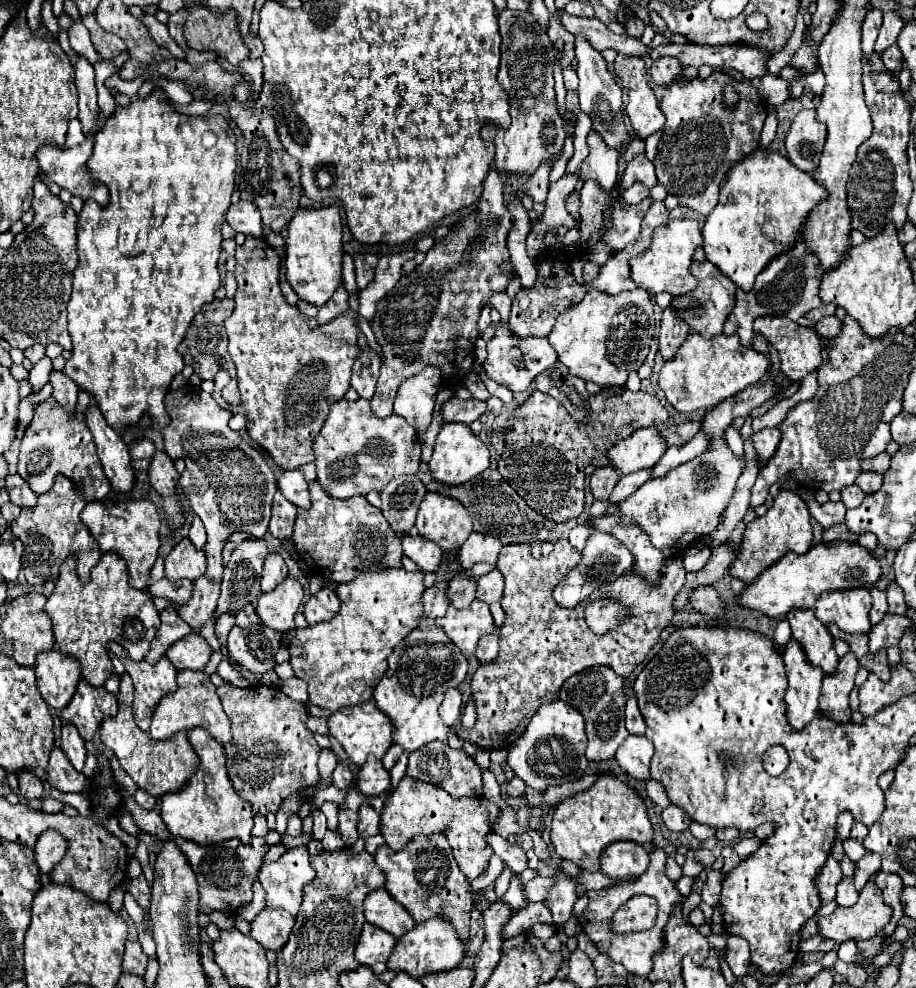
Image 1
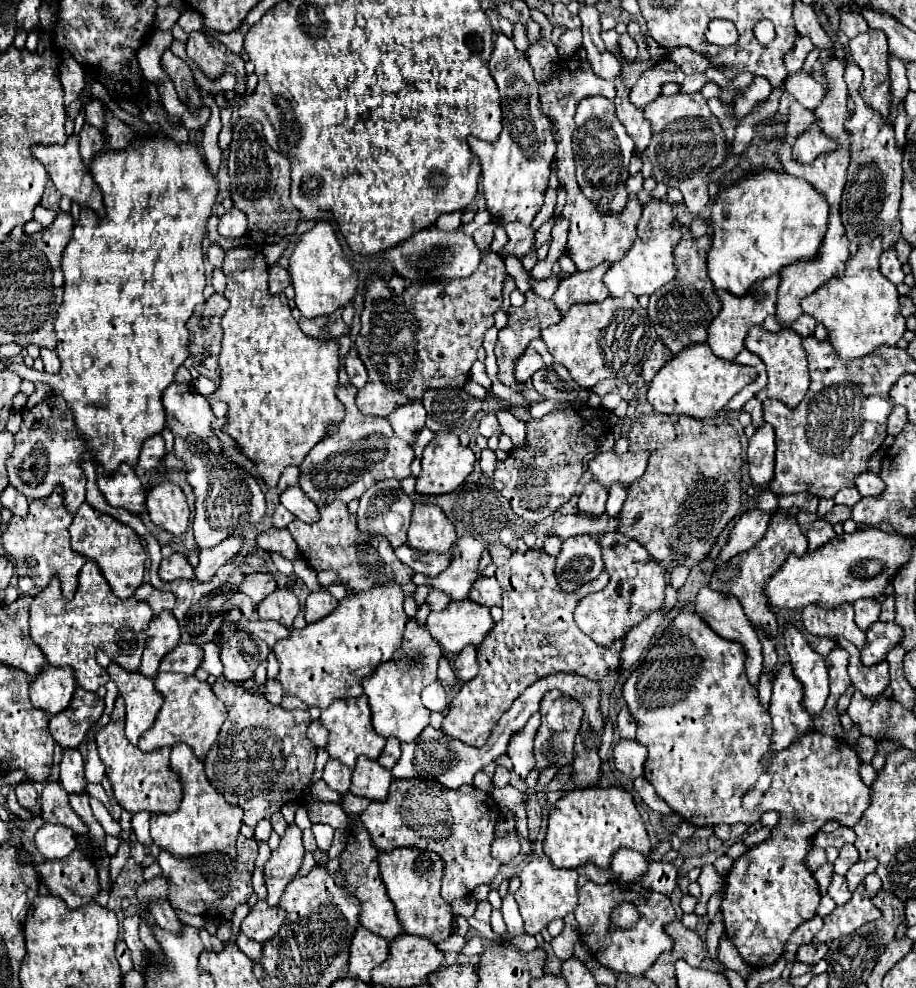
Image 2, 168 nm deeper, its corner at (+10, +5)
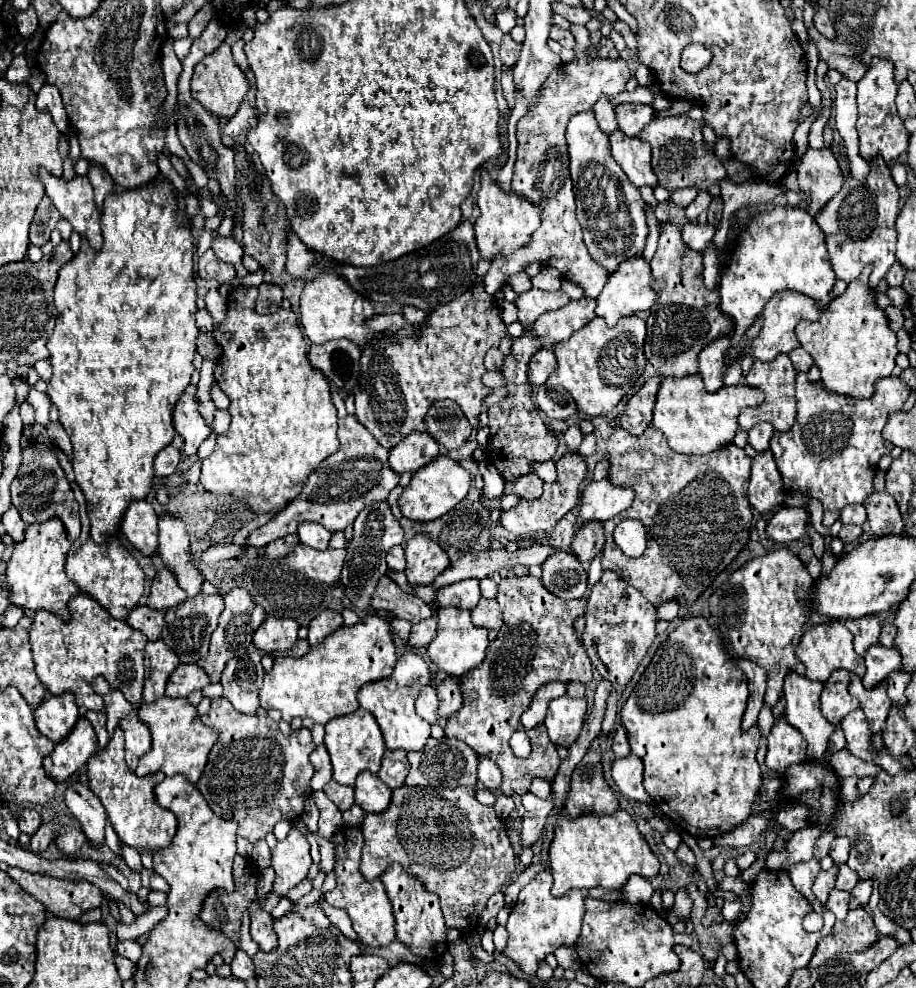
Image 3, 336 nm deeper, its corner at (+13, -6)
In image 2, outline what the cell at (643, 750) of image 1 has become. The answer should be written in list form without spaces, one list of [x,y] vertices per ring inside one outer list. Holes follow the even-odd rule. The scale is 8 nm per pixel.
[[[620,739],[614,745],[614,765],[624,775],[636,779],[644,773],[644,761],[648,753],[636,739]]]

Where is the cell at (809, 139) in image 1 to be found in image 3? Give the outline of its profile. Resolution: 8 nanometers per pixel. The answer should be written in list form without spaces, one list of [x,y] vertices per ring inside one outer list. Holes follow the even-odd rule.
[[[809,148],[801,162],[795,166],[799,190],[809,196],[805,210],[811,216],[817,216],[827,202],[841,190],[843,176],[839,170],[839,162],[829,148],[813,150]]]

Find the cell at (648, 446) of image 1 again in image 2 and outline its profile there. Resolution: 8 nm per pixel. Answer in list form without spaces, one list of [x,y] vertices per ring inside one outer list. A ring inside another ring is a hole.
[[[610,449],[606,453],[598,453],[588,463],[588,469],[594,475],[594,479],[608,489],[614,481],[630,485],[636,479],[640,479],[646,469],[646,463],[648,463],[648,451],[642,453],[626,451],[618,455],[614,449]]]

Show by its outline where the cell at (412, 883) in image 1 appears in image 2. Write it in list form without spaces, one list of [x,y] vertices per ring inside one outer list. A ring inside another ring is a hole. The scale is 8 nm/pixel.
[[[398,847],[390,853],[378,853],[380,875],[388,897],[396,905],[396,915],[402,923],[404,933],[428,937],[434,943],[440,943],[452,935],[454,913],[446,899],[440,895],[440,881],[444,875],[444,861],[434,851],[424,851],[418,847]]]

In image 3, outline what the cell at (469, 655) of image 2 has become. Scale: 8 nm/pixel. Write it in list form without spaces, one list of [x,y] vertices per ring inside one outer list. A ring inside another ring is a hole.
[[[455,676],[445,678],[437,688],[437,696],[439,696],[437,718],[447,718],[453,712],[457,712],[463,704],[463,696],[459,692],[459,678],[455,678]]]

